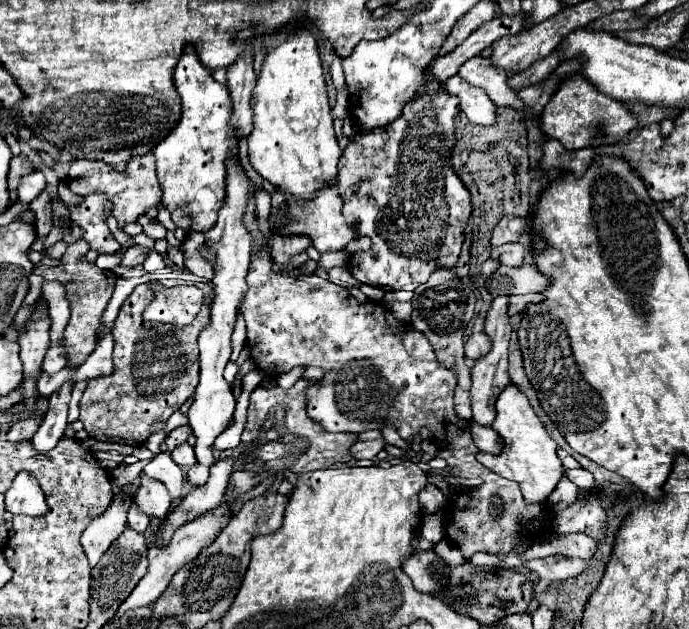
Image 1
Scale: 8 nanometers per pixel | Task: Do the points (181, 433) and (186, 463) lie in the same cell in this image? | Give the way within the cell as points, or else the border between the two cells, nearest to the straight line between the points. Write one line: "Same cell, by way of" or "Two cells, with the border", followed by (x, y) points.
Two cells, with the border (171, 453), (177, 446), (187, 442)

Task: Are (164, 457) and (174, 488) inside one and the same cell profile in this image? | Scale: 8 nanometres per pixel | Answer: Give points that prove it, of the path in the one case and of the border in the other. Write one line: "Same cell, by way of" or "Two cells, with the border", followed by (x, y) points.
Same cell, by way of (172, 473)

